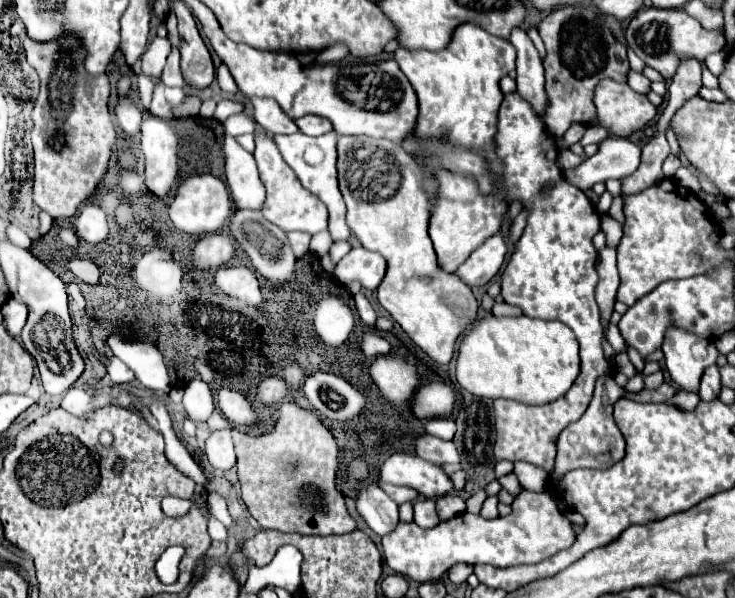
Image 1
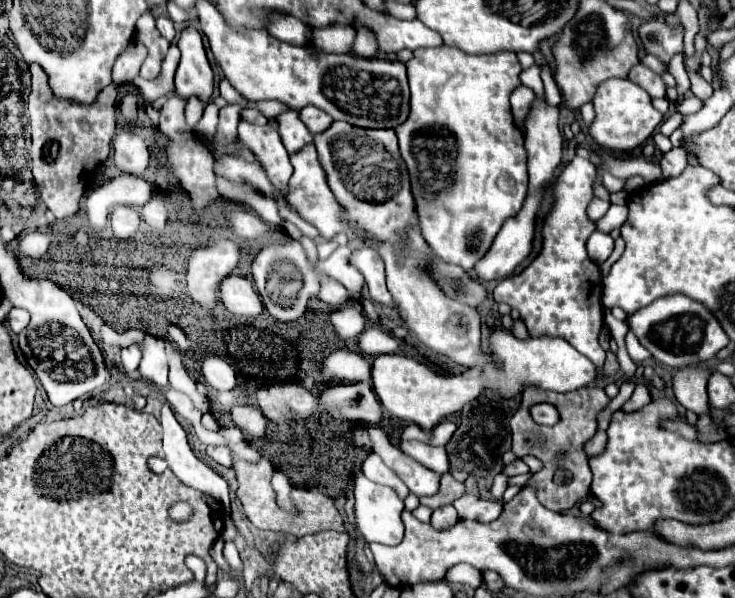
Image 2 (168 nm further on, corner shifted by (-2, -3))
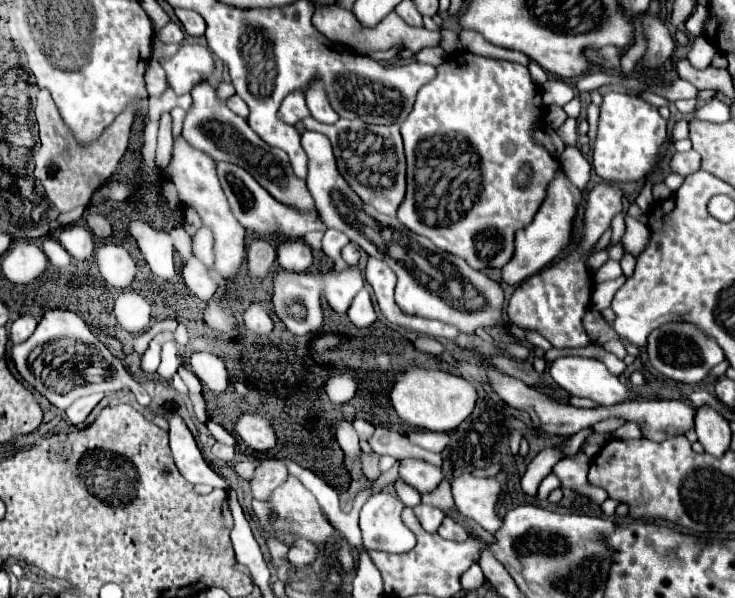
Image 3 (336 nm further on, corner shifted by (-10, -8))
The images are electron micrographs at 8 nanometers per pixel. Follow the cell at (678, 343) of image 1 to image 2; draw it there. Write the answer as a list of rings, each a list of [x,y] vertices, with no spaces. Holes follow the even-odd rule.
[[[694,364],[684,370],[678,370],[672,378],[672,390],[676,400],[686,408],[692,410],[696,416],[710,416],[710,404],[706,394],[710,370],[704,364]]]

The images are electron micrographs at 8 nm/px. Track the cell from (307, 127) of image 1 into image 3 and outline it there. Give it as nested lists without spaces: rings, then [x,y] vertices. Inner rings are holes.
[[[320,81],[312,83],[306,91],[306,105],[310,109],[310,115],[320,121],[320,123],[326,123],[326,125],[334,125],[338,121],[338,115],[336,111],[330,107],[328,103],[328,97],[326,97],[326,91],[322,87]]]

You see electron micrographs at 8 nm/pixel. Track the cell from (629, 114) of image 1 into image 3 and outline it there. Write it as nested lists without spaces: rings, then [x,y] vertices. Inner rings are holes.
[[[610,91],[604,95],[604,103],[600,107],[600,121],[594,143],[594,169],[608,183],[638,181],[650,173],[658,149],[666,141],[666,119],[660,117],[654,105],[636,95]]]

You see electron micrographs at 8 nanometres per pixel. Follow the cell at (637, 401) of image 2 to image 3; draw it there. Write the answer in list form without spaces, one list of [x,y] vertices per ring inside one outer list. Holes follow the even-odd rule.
[[[610,417],[610,419],[594,424],[592,429],[598,433],[613,433],[618,427],[622,427],[624,423],[626,423],[626,421],[622,421],[620,417]]]

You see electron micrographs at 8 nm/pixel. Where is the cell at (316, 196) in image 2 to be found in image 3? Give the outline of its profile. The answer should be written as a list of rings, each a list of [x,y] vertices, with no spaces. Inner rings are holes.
[[[218,163],[218,177],[222,183],[222,189],[228,197],[230,209],[234,217],[250,231],[260,233],[260,235],[270,235],[270,237],[284,237],[284,239],[298,239],[308,231],[326,231],[324,221],[320,219],[320,213],[314,211],[304,211],[298,207],[290,207],[286,203],[278,203],[246,169],[232,165],[232,163]]]

